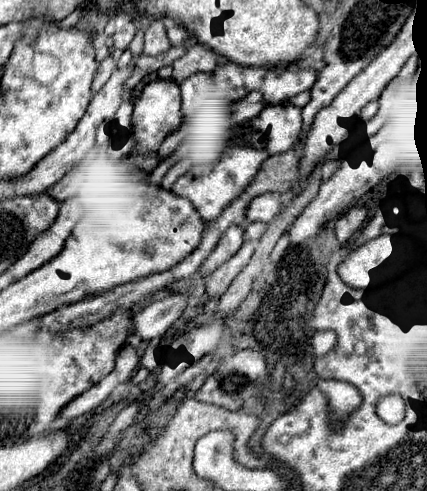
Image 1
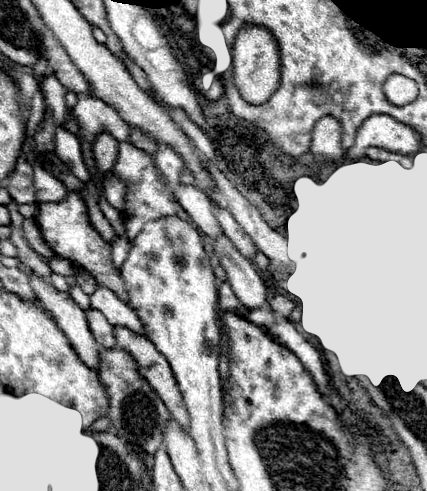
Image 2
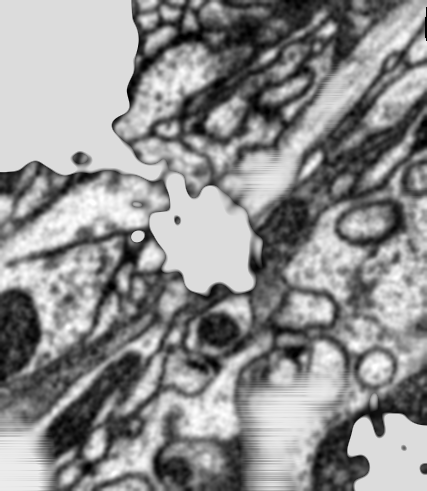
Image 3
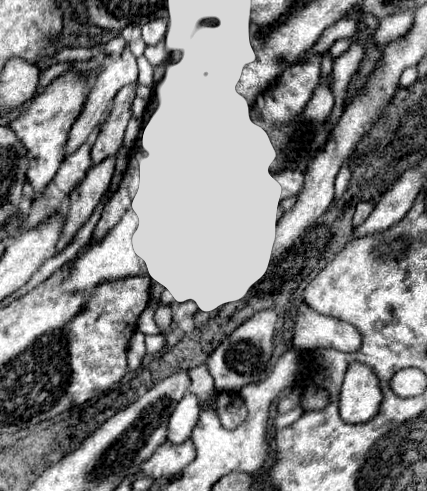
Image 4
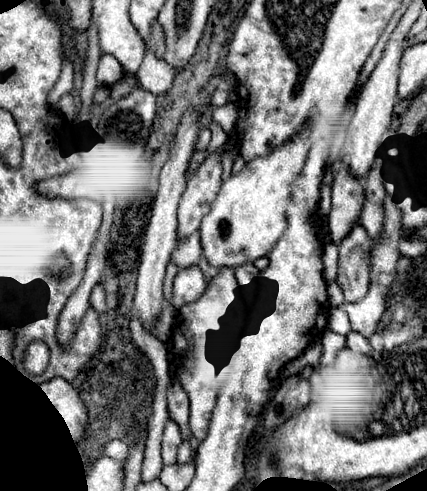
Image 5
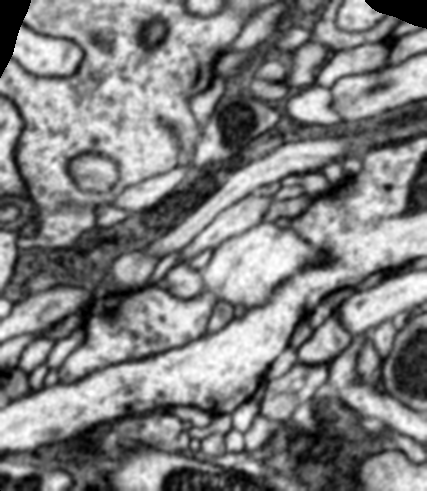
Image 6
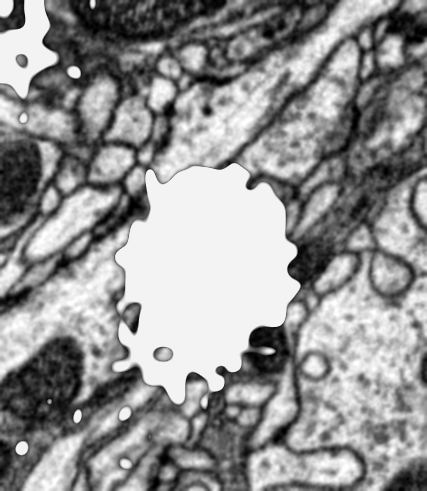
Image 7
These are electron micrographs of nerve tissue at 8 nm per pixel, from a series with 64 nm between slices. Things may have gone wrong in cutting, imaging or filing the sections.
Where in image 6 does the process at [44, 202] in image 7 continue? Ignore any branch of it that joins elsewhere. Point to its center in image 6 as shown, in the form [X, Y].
[382, 338]

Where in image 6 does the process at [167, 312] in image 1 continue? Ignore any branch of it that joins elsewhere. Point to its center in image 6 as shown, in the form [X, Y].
[236, 219]

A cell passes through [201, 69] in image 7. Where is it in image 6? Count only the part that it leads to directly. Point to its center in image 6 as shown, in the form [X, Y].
[215, 445]

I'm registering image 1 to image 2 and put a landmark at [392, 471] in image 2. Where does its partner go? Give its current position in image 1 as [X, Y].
[15, 488]

